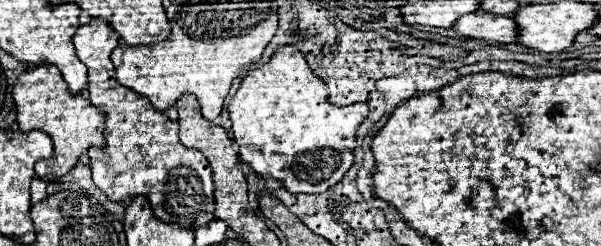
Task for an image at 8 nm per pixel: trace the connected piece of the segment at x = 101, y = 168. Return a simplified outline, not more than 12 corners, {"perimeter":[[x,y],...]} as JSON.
{"perimeter":[[73,35],[105,113],[93,183],[143,195],[163,223],[215,219],[211,167],[179,125],[115,79],[119,35]]}

